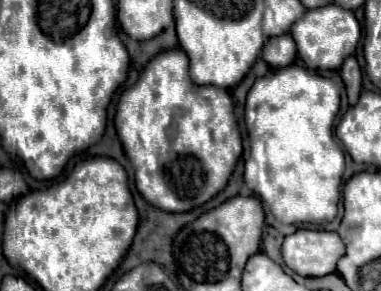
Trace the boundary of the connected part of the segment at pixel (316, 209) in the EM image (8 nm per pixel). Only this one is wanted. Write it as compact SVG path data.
M298 65L260 77L250 89L245 106L250 159L244 167L244 183L260 195L280 223L326 225L336 217L344 173L344 153L332 133L338 111L336 83Z

